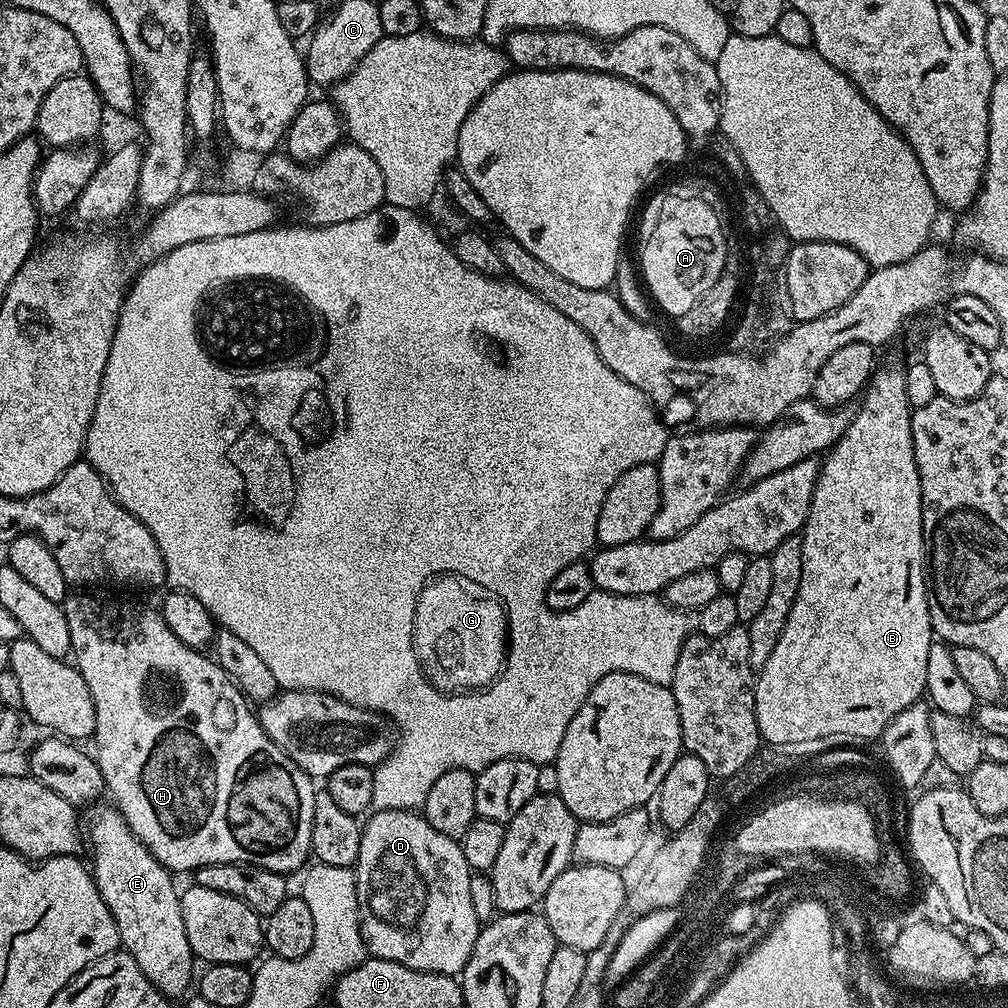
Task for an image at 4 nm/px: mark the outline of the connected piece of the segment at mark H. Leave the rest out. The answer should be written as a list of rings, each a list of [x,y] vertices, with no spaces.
[[[69,595],[62,605],[66,614],[66,622],[70,626],[70,642],[75,653],[75,667],[86,678],[86,686],[90,686],[90,696],[96,706],[96,764],[102,770],[102,778],[107,791],[112,792],[115,807],[120,809],[128,827],[143,841],[154,858],[162,862],[162,866],[173,874],[179,872],[195,873],[202,866],[215,864],[253,864],[266,870],[274,870],[285,874],[299,873],[309,863],[312,850],[312,827],[314,826],[314,798],[318,788],[314,786],[313,777],[299,768],[280,747],[266,734],[259,722],[257,713],[252,712],[249,701],[239,686],[221,669],[211,655],[186,646],[174,638],[174,630],[166,626],[164,617],[155,607],[147,608],[144,604],[131,604],[124,600],[119,604],[116,600],[103,600],[100,596]]]

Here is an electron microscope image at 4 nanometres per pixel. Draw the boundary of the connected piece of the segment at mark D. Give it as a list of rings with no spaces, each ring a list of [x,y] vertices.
[[[382,808],[373,811],[368,818],[368,824],[366,820],[360,833],[360,849],[354,865],[360,903],[360,929],[367,951],[377,960],[389,960],[414,970],[459,977],[482,927],[470,903],[470,878],[474,869],[466,862],[466,854],[462,854],[459,840],[436,830],[427,817],[416,810]]]

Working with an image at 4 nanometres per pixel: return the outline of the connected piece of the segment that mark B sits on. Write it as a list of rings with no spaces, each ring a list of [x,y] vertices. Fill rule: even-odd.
[[[883,364],[863,389],[864,401],[855,409],[850,426],[823,457],[800,536],[802,582],[782,638],[756,676],[756,721],[768,744],[802,744],[809,737],[820,742],[830,738],[826,736],[876,740],[900,711],[926,692],[926,658],[930,658],[934,633],[928,609],[920,475],[914,462],[914,409],[906,398],[905,365]]]

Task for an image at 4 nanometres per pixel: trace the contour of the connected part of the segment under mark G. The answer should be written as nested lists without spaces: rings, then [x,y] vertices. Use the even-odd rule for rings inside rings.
[[[440,574],[424,585],[418,598],[418,606],[414,614],[414,634],[412,640],[416,644],[416,657],[420,660],[423,675],[428,677],[433,687],[444,692],[475,690],[487,687],[492,683],[492,660],[496,666],[503,665],[506,656],[503,651],[492,656],[492,648],[507,647],[508,613],[504,601],[478,582],[465,576]]]

